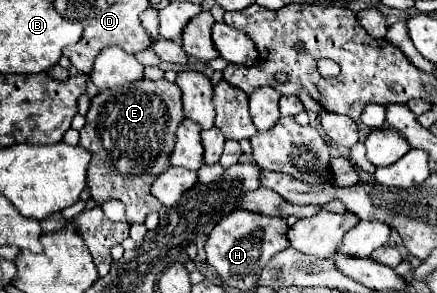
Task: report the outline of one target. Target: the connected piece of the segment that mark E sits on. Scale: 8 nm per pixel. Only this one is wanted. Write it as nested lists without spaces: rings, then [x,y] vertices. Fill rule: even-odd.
[[[136,80],[116,90],[102,90],[98,92],[86,114],[86,126],[80,130],[80,146],[92,152],[92,160],[88,166],[88,190],[92,200],[98,204],[106,200],[122,200],[126,204],[126,218],[130,224],[142,224],[148,214],[158,212],[162,206],[150,194],[150,186],[158,174],[162,174],[170,166],[170,154],[176,142],[176,128],[184,120],[182,114],[182,92],[176,84],[168,80]]]

